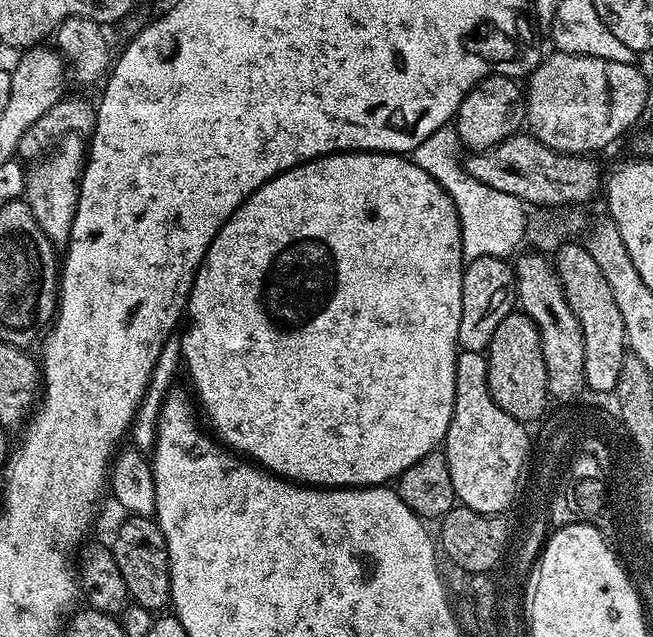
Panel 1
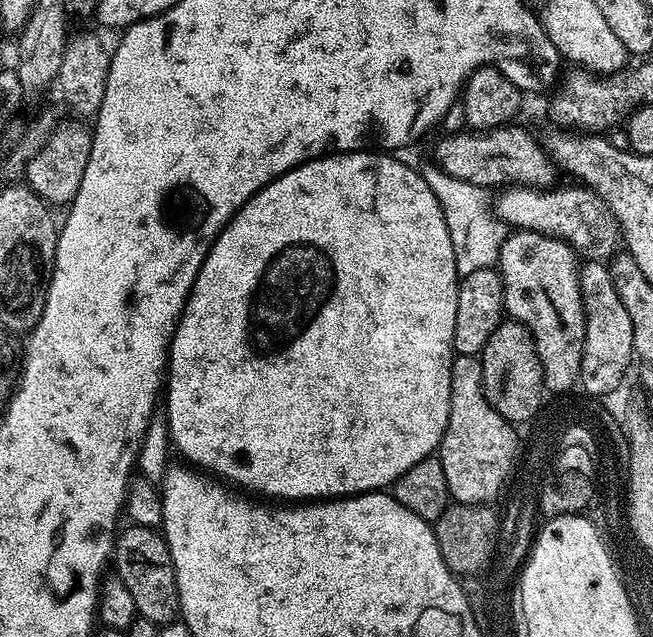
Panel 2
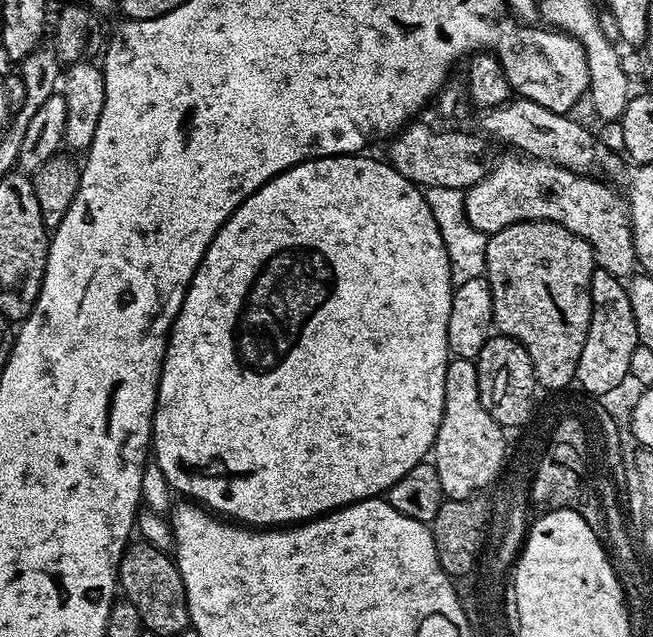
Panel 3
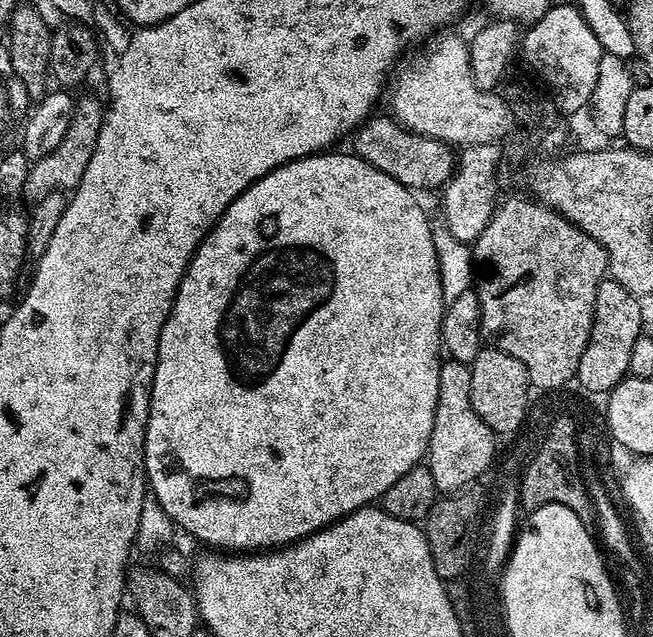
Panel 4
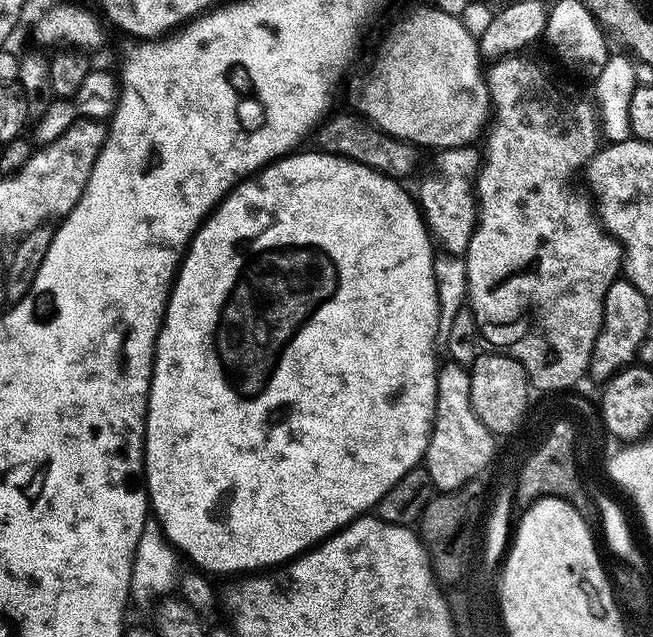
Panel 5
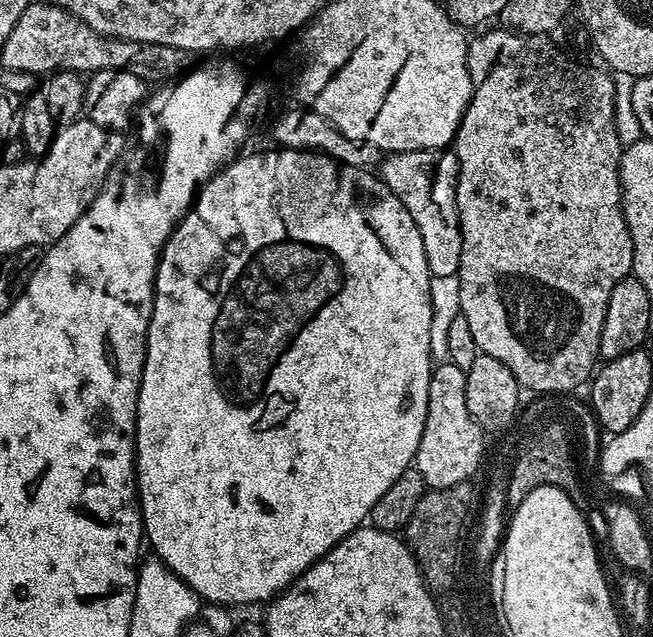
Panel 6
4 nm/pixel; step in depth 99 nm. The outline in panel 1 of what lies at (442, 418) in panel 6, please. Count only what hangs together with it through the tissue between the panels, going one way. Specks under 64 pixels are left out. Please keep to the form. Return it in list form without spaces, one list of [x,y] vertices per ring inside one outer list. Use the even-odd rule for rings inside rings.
[[[461,351],[456,358],[456,393],[454,394],[454,410],[450,418],[450,426],[446,430],[442,441],[442,451],[446,462],[450,466],[450,482],[454,482],[454,494],[457,501],[461,505],[473,504],[474,510],[494,510],[495,508],[504,508],[504,504],[508,504],[508,496],[512,496],[512,484],[516,484],[516,472],[521,470],[521,461],[523,455],[530,449],[528,442],[528,432],[521,421],[510,418],[510,414],[506,414],[506,410],[502,410],[502,406],[498,406],[498,402],[494,402],[494,398],[488,389],[488,357],[483,352],[465,352]]]

